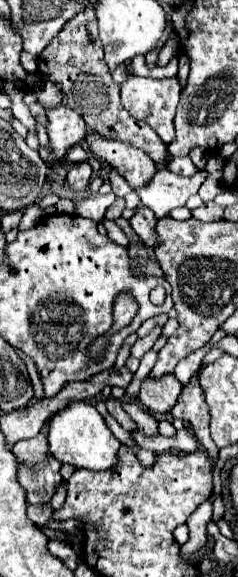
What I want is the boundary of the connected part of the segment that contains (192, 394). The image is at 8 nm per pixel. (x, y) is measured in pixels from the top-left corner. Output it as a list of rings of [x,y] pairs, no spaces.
[[[198,372],[182,388],[182,392],[178,396],[178,402],[174,404],[174,408],[170,410],[168,416],[170,418],[180,418],[180,420],[190,424],[194,436],[198,438],[202,448],[210,454],[210,464],[214,468],[216,462],[218,462],[218,448],[210,438],[210,430],[208,430],[210,414],[208,414],[208,406],[206,406],[206,400],[204,400],[204,392],[202,392],[200,382],[198,382]]]

